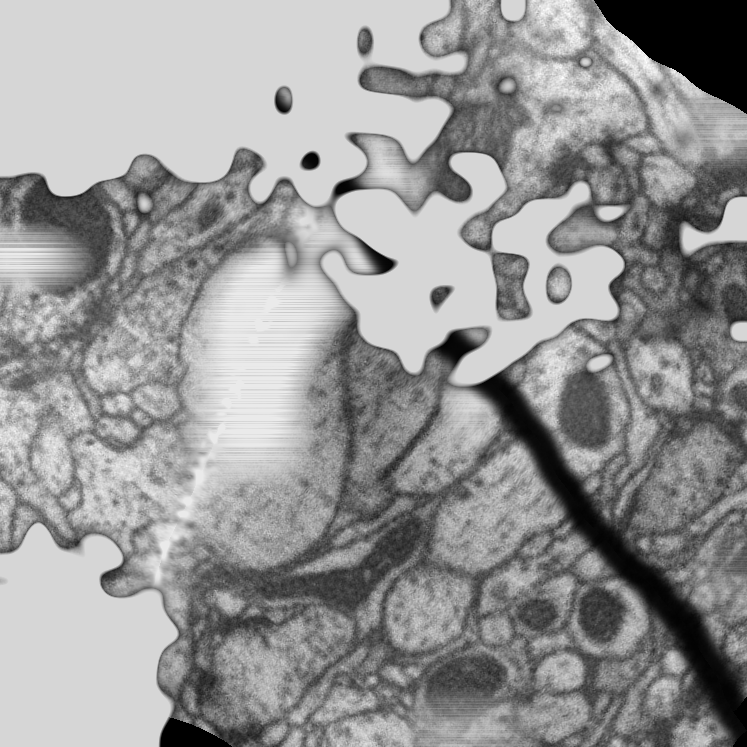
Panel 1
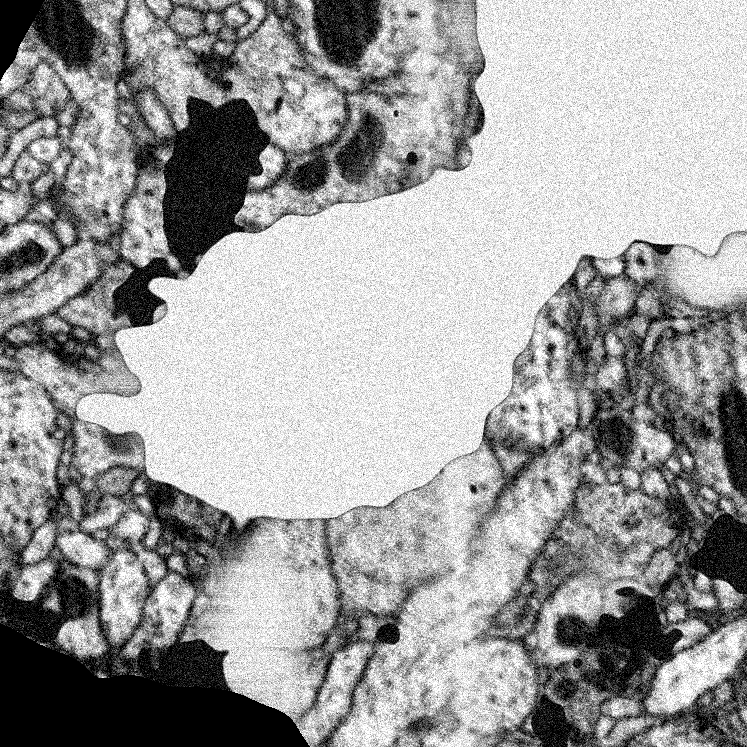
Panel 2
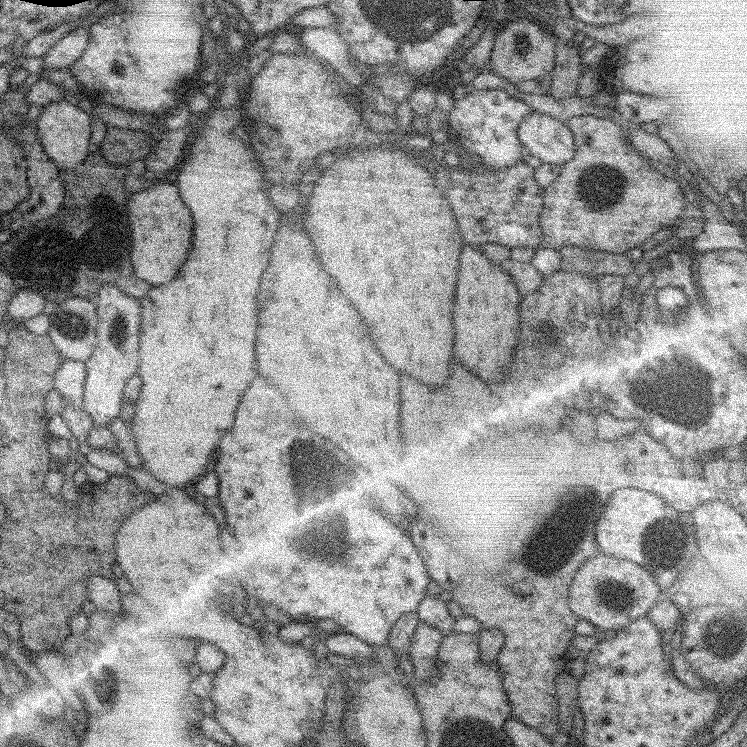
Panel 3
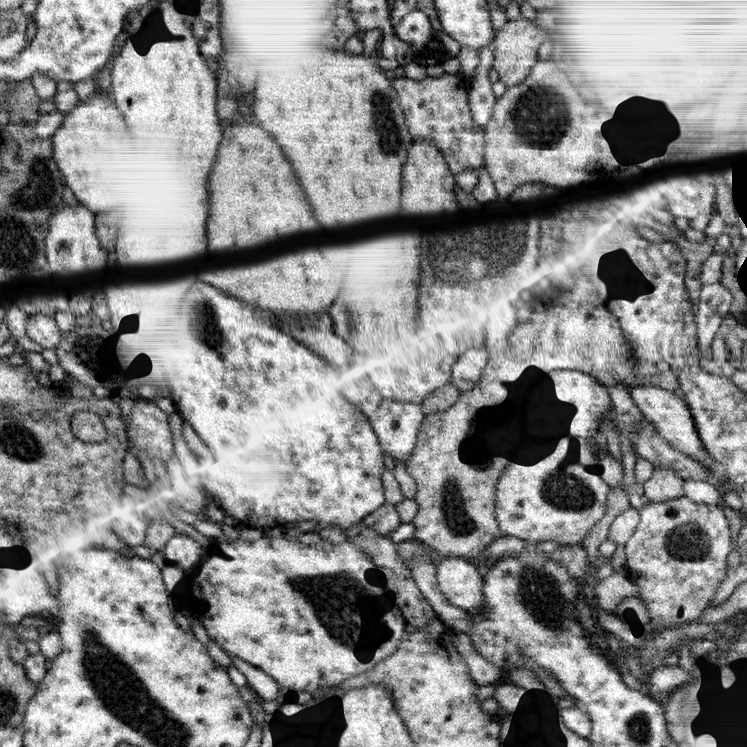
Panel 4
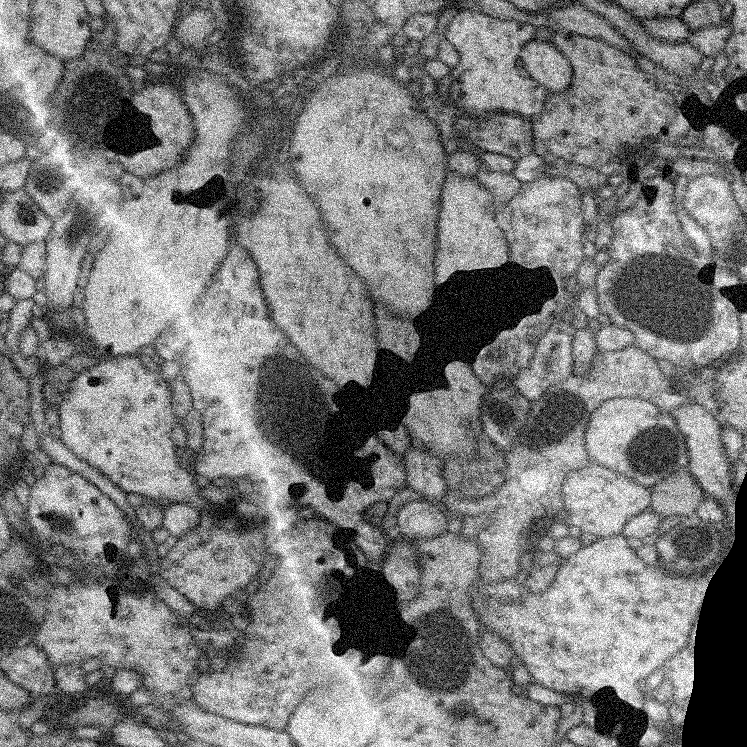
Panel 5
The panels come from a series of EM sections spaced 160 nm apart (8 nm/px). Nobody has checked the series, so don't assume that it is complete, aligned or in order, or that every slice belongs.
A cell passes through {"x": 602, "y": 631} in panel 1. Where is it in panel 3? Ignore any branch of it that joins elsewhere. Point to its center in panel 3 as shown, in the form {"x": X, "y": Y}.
{"x": 68, "y": 380}

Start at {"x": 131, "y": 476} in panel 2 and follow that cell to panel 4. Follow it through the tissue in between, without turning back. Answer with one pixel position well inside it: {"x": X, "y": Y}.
{"x": 514, "y": 47}

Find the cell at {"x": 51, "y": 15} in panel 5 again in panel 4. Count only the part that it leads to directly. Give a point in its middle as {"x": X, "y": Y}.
{"x": 5, "y": 38}

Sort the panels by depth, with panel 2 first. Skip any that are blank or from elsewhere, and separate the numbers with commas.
2, 4, 3, 5, 1

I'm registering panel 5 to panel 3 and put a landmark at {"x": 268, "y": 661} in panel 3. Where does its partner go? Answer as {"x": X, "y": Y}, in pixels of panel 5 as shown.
{"x": 229, "y": 523}

